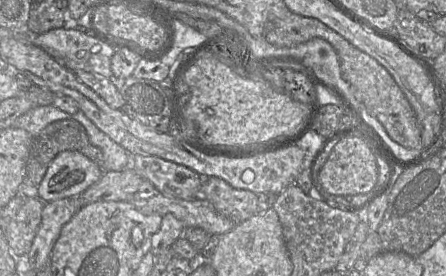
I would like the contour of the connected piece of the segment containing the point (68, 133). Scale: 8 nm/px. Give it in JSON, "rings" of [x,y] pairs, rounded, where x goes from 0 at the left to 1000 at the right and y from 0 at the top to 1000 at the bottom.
{"rings":[[[173,428],[132,435],[74,496],[58,630],[76,674],[92,663],[114,583],[141,547],[177,547],[233,616],[229,547],[206,525],[188,453]]]}

